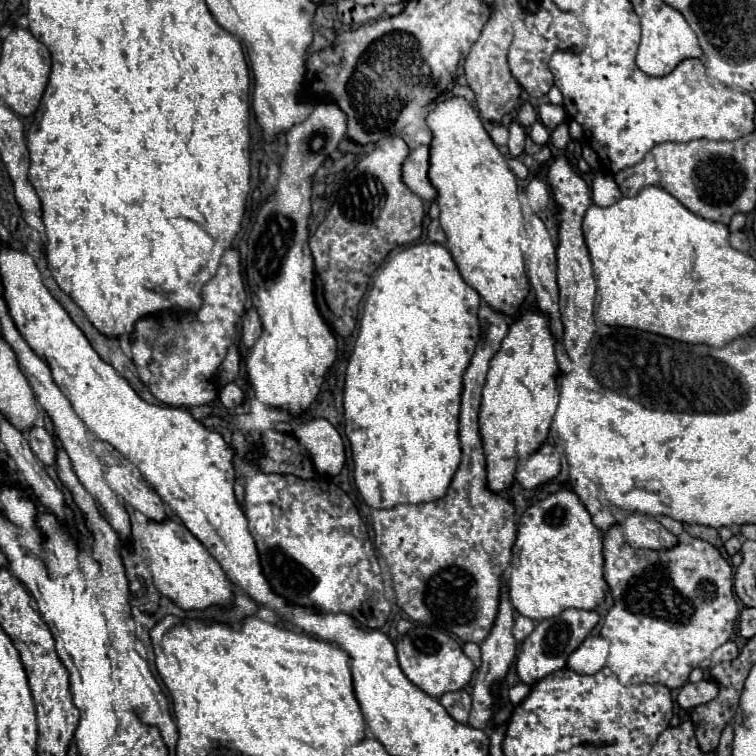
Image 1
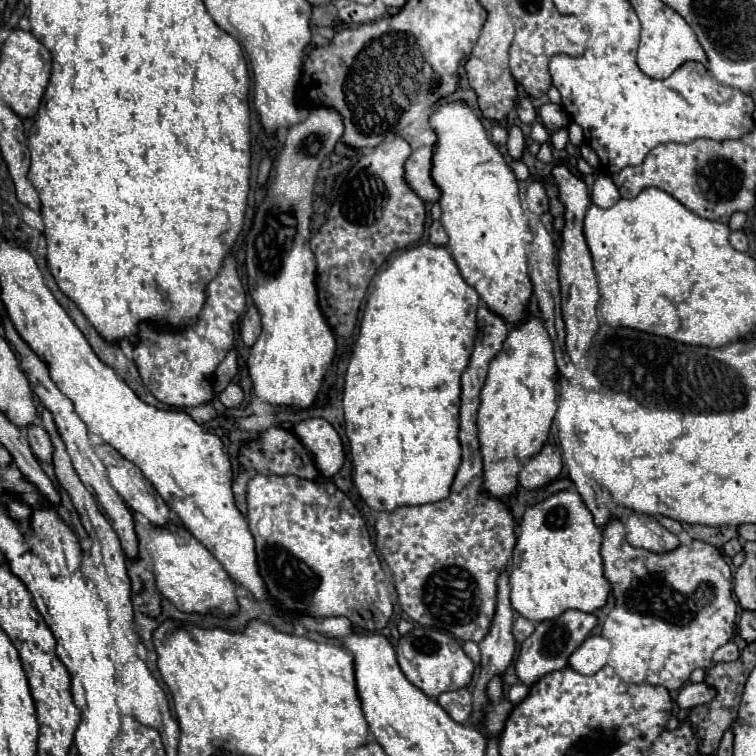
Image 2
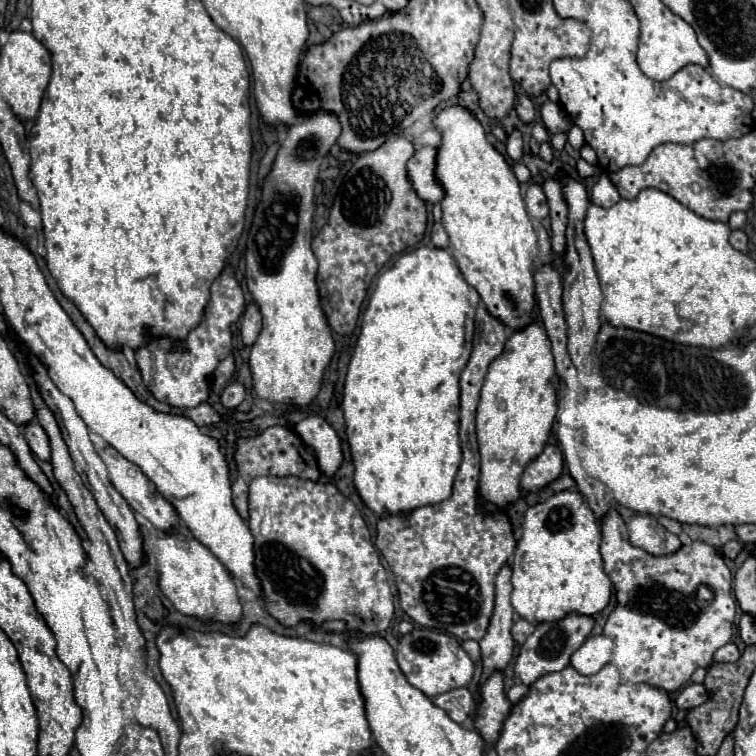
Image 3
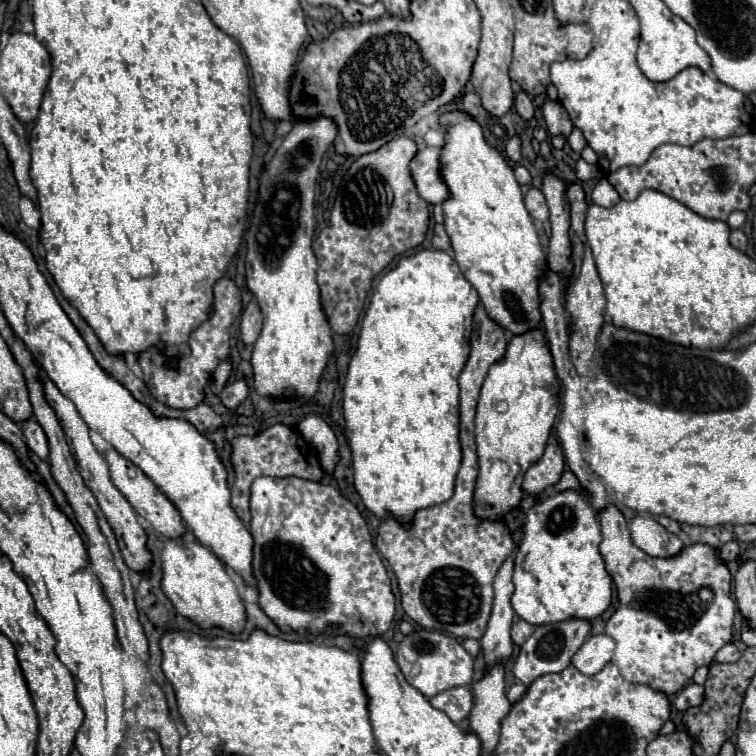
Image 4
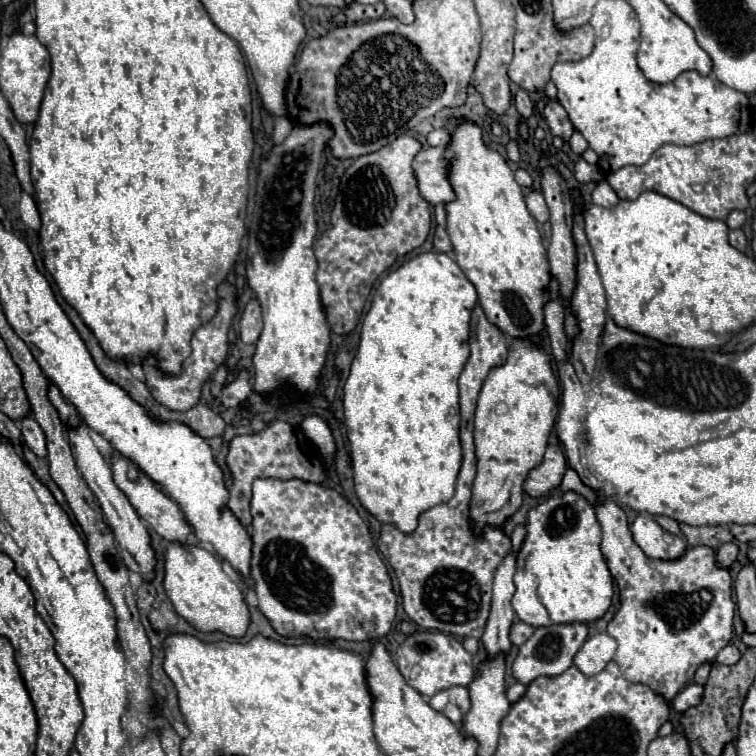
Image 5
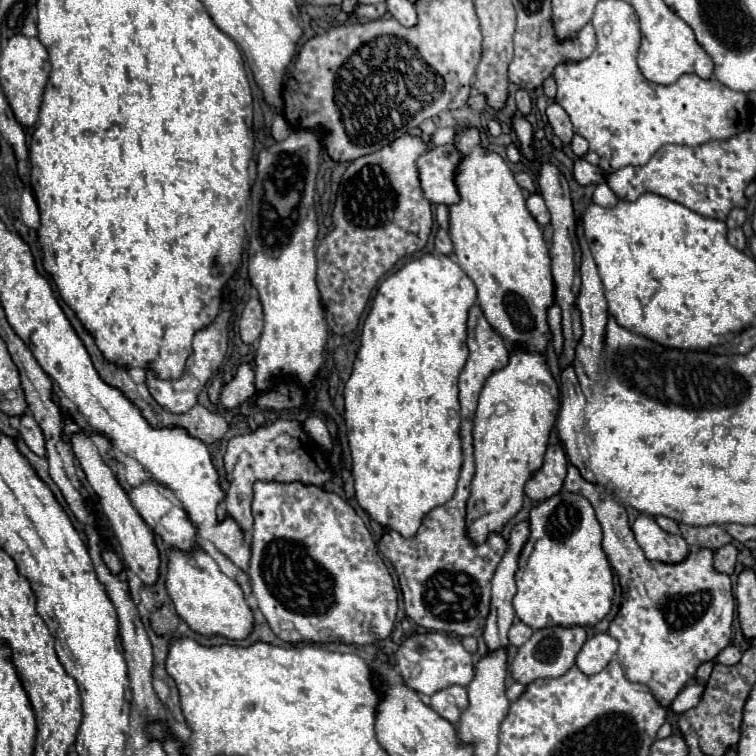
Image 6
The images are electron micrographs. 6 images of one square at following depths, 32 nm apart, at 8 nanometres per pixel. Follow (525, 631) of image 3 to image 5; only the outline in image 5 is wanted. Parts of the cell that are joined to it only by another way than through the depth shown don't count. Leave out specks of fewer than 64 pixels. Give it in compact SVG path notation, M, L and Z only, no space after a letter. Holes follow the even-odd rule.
M516 622L510 628L510 640L514 646L520 646L520 644L524 644L524 640L528 640L532 636L532 632L534 632L532 626L528 626L524 622Z

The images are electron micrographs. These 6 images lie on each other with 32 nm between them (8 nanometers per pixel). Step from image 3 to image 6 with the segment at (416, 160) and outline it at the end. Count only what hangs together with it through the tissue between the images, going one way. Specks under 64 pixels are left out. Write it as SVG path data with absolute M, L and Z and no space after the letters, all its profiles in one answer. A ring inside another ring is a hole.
M454 144L430 148L418 158L422 192L432 204L452 206L460 202L460 194L456 188L456 172L460 160L462 154Z

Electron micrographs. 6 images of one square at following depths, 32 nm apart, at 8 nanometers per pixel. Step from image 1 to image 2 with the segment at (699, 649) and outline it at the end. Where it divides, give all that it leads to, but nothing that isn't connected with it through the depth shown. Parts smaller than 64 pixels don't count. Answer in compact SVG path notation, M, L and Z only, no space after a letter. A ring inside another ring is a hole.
M612 516L602 528L602 560L604 574L612 584L616 596L616 608L608 614L602 636L612 642L608 664L616 674L630 684L652 684L664 686L666 690L678 690L688 680L694 668L710 668L712 654L724 646L732 632L736 620L736 600L732 596L732 570L724 562L718 548L694 540L690 546L678 546L666 554L652 554L648 550L638 550L628 544L624 524Z

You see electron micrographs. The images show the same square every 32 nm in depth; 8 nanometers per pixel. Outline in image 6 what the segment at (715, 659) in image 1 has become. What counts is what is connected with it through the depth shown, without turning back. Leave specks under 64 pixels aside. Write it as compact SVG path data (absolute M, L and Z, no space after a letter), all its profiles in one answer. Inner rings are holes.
M726 646L720 654L718 654L718 662L720 664L724 664L724 666L734 666L734 664L738 664L740 662L740 650L736 648L736 646Z

